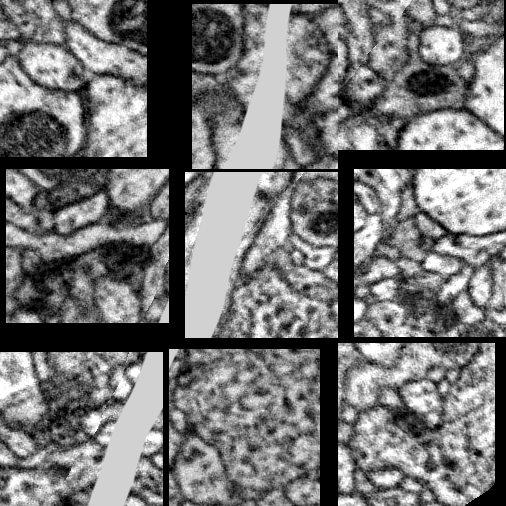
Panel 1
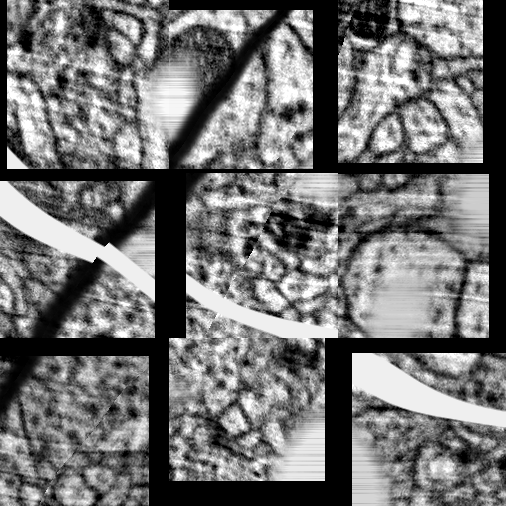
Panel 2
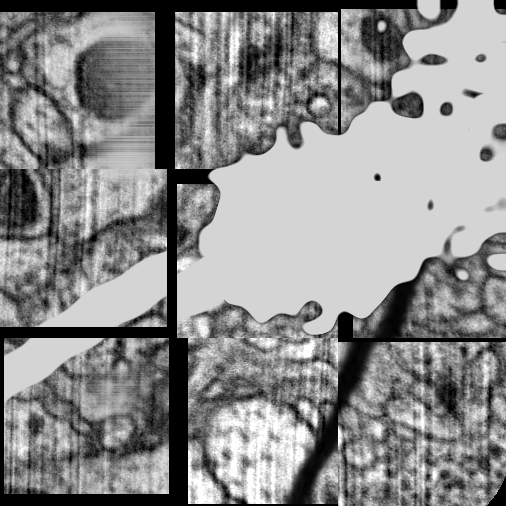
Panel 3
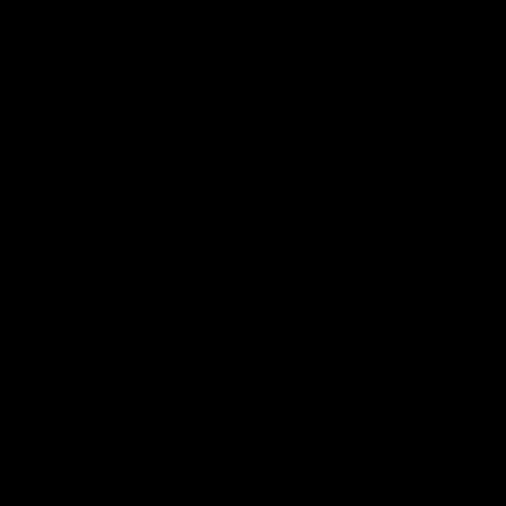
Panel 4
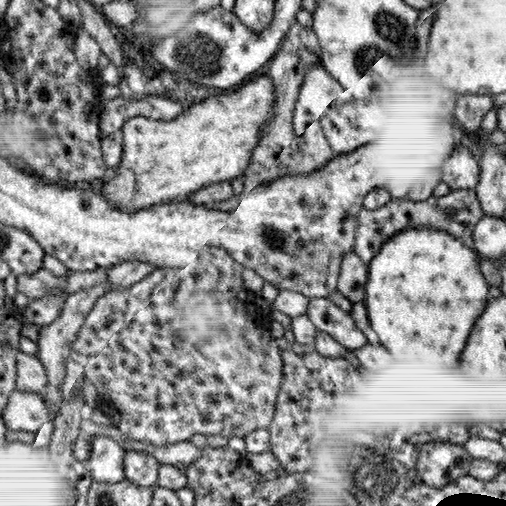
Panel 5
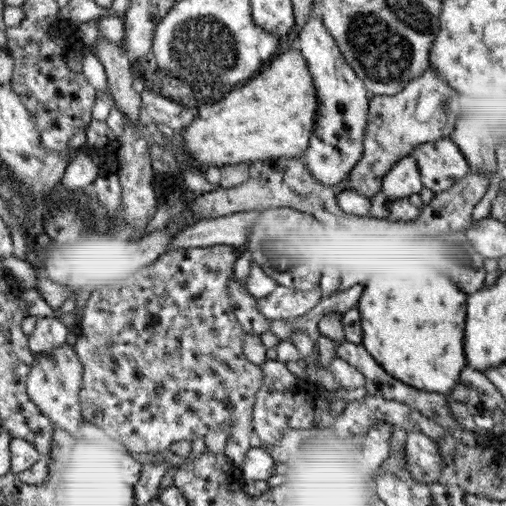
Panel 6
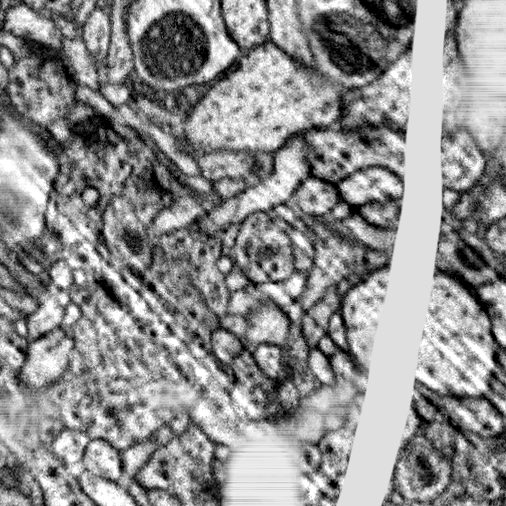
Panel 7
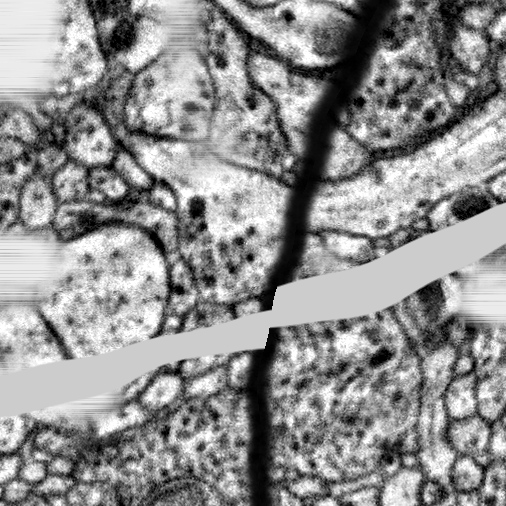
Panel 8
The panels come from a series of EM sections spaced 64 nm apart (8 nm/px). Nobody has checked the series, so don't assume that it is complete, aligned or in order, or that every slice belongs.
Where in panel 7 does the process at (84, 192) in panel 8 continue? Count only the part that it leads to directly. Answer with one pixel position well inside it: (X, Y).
(454, 162)

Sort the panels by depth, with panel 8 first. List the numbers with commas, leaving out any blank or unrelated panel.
8, 5, 2, 6, 1, 7, 3

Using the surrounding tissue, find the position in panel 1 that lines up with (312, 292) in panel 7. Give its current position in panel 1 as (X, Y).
(390, 215)

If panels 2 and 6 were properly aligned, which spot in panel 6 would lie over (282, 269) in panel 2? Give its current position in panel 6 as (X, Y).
(268, 290)

